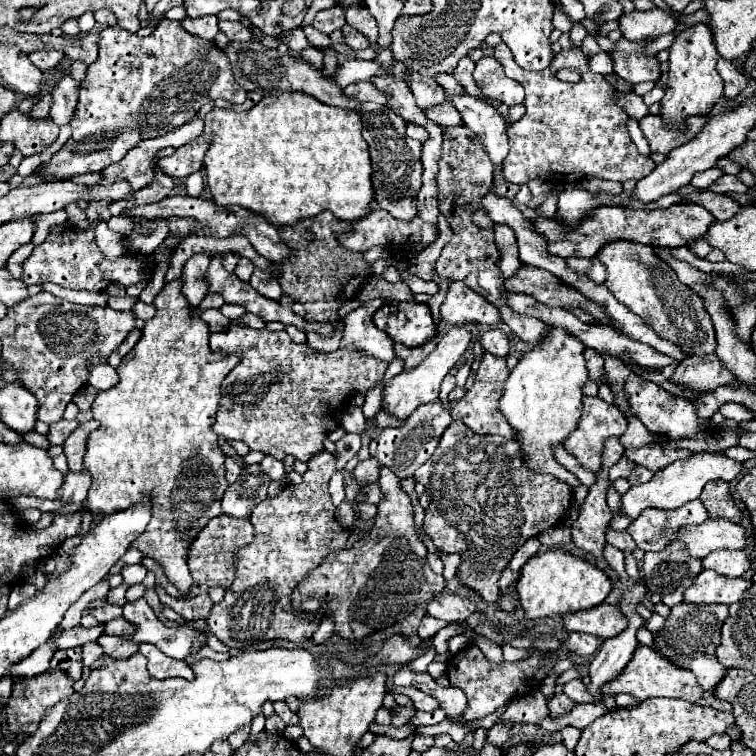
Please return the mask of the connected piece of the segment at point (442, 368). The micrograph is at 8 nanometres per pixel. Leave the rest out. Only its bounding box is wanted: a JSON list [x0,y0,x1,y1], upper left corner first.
[380,325,472,419]

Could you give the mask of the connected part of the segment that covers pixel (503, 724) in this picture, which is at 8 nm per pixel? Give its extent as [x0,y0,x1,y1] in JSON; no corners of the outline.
[488,721,510,747]

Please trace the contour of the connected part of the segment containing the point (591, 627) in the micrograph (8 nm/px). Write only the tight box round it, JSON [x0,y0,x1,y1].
[562,603,626,639]

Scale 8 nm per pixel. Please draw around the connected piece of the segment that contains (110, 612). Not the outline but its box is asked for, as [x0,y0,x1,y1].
[92,603,122,623]

